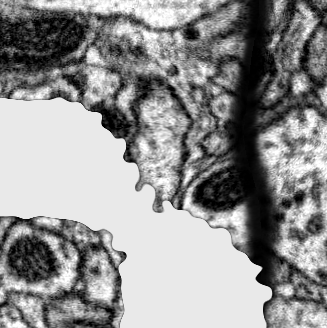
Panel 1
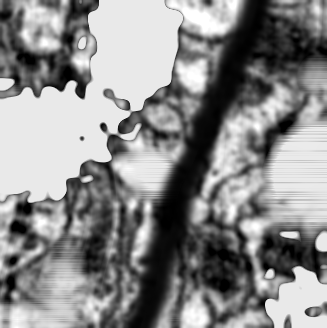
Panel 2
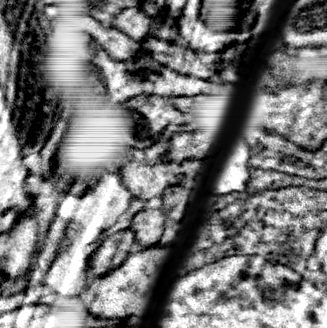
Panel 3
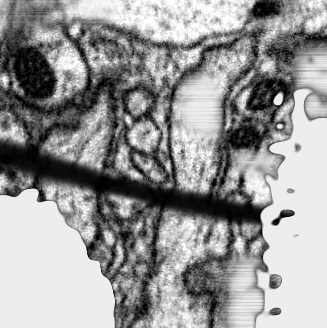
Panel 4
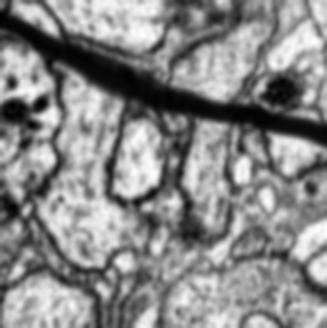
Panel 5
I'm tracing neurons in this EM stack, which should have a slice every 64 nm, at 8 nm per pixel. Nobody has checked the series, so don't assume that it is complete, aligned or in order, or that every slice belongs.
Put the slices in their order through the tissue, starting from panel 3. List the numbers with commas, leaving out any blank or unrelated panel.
3, 2, 1, 4, 5

